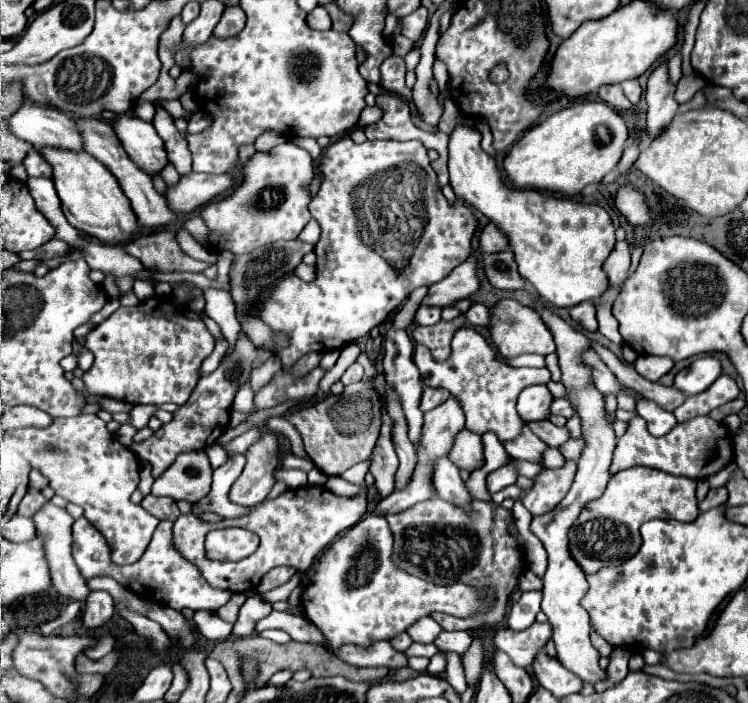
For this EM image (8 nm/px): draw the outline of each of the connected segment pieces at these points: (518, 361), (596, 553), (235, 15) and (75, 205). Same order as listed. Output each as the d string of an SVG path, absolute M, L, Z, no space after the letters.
M521 354L509 362L511 366L545 366L541 354Z
M637 466L629 468L629 470L621 470L621 474L611 476L605 494L597 500L589 502L589 506L585 506L585 510L581 512L581 516L577 520L577 528L573 524L573 528L569 530L573 558L581 564L585 574L593 574L605 566L619 566L621 562L625 562L637 554L637 550L641 548L639 526L643 522L653 520L653 518L681 518L681 522L693 522L699 516L695 484L697 482L691 478L673 478L671 474L661 474L659 470L637 468Z
M225 6L225 12L219 24L215 26L213 36L219 40L233 38L243 30L243 26L245 26L245 12L241 10L241 6Z
M53 146L37 152L53 168L55 190L61 198L63 214L73 228L109 244L125 244L125 240L131 240L137 230L137 218L131 210L129 198L125 198L121 186L115 182L115 176L101 162L97 162L91 154Z

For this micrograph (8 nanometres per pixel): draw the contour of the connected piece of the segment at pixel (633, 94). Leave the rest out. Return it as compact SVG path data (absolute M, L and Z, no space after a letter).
M627 80L627 82L621 84L621 88L623 88L625 96L631 100L631 104L639 104L643 90L641 90L641 86L639 86L637 80Z

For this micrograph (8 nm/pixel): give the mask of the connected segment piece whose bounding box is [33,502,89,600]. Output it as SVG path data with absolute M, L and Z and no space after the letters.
M45 502L33 516L35 522L35 530L37 536L43 540L45 546L45 558L49 562L49 574L51 574L51 582L55 586L55 590L63 596L69 596L73 600L85 600L89 594L89 588L85 586L85 578L79 574L73 558L71 558L71 526L73 526L73 518L69 516L69 512L65 508L59 508L51 502Z

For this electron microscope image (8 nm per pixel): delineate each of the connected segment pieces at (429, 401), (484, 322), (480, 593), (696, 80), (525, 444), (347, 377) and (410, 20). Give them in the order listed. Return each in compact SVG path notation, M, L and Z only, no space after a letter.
M425 388L423 390L423 398L421 398L421 410L427 412L433 406L445 402L445 398L449 398L449 392L447 390L441 390L441 388Z
M475 302L469 310L467 310L467 320L471 326L489 326L489 308Z
M367 514L345 536L337 538L321 556L321 566L313 582L305 588L301 606L307 618L325 634L329 646L341 644L369 646L377 640L391 640L395 634L407 630L417 618L431 612L447 612L459 618L471 618L493 610L495 590L467 586L455 582L453 586L437 586L417 576L399 570L391 560L393 534L381 516Z
M697 72L683 76L683 78L677 82L677 92L675 92L677 102L679 102L679 104L683 104L683 102L691 100L691 98L693 98L693 94L695 94L697 90L701 90L701 86L705 86L705 84L707 84L707 82L705 82L705 80L703 80L703 76L699 76Z
M523 426L521 438L517 438L517 442L507 442L503 444L507 454L513 458L521 458L521 460L529 460L529 462L543 462L543 452L549 448L541 438L537 438L527 426Z
M351 364L347 370L345 370L345 374L341 376L341 382L345 384L345 386L349 386L349 384L353 384L353 382L361 382L361 378L363 378L363 366L361 364Z
M421 6L419 10L415 10L411 16L407 16L407 18L403 20L401 34L407 36L409 40L417 42L417 40L423 36L425 28L427 28L427 8Z

